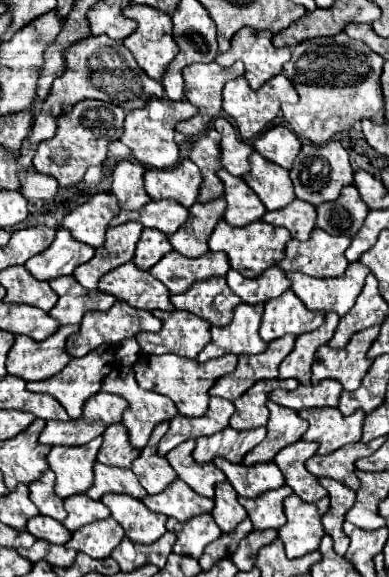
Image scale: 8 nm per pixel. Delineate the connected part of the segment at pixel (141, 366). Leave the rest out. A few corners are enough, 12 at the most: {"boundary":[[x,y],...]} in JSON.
{"boundary":[[141,355],[141,389],[171,397],[181,415],[201,417],[209,389],[235,371],[229,355],[199,365],[173,355]]}

